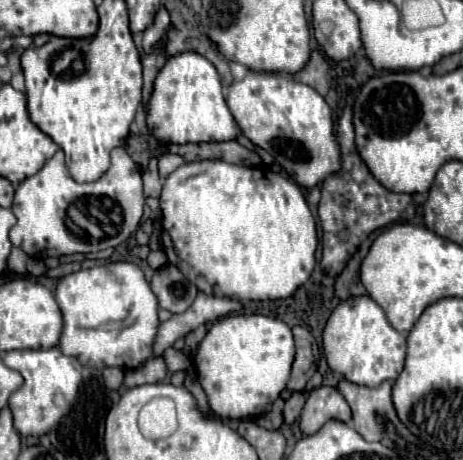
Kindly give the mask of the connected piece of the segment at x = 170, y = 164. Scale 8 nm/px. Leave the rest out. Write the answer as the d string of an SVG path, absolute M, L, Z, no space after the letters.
M163 155L159 159L159 177L167 177L171 171L175 171L179 165L183 165L183 159L179 155Z

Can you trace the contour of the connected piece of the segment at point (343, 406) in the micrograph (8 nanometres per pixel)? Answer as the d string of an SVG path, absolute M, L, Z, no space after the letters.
M317 387L307 395L299 427L305 435L317 433L329 419L351 423L351 409L335 387Z

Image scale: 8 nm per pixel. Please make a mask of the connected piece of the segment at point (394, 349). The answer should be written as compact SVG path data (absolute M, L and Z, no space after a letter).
M369 295L341 301L323 329L323 353L331 371L365 387L379 387L389 379L395 381L405 365L405 349L405 335L391 327L383 309Z

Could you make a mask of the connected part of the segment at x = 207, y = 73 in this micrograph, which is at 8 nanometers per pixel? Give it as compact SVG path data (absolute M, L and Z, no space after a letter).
M191 51L167 59L155 79L147 113L147 129L155 139L179 145L231 141L239 137L239 127L223 99L221 79L211 61Z

